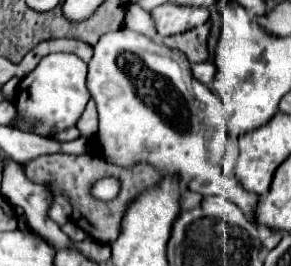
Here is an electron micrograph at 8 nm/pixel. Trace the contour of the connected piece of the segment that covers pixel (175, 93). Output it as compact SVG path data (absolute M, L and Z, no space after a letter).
M128 28L108 32L94 46L94 58L88 64L88 90L96 100L100 116L96 140L112 164L130 166L132 162L146 160L162 172L182 176L188 182L188 188L202 196L220 194L228 198L250 218L250 222L256 222L258 194L244 190L232 172L224 172L227 136L224 106L214 92L192 76L190 62L180 50L152 44L146 36Z

